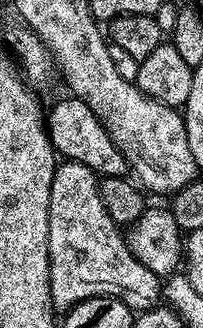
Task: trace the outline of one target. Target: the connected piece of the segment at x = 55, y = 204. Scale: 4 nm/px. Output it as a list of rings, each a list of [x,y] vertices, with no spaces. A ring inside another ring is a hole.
[[[63,160],[55,168],[48,195],[48,259],[50,260],[50,302],[55,310],[71,309],[76,303],[93,297],[115,297],[135,311],[152,309],[159,304],[164,287],[160,277],[146,269],[130,250],[123,230],[108,215],[100,195],[99,174],[79,161]]]

